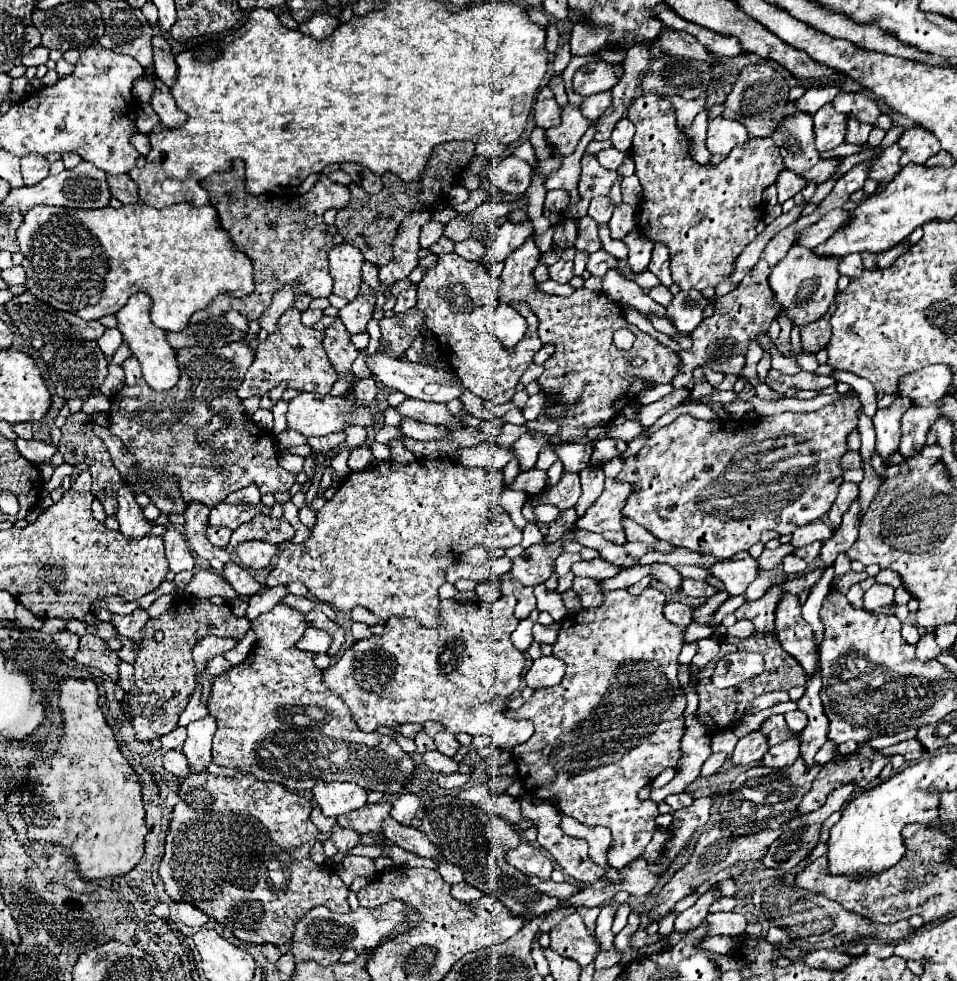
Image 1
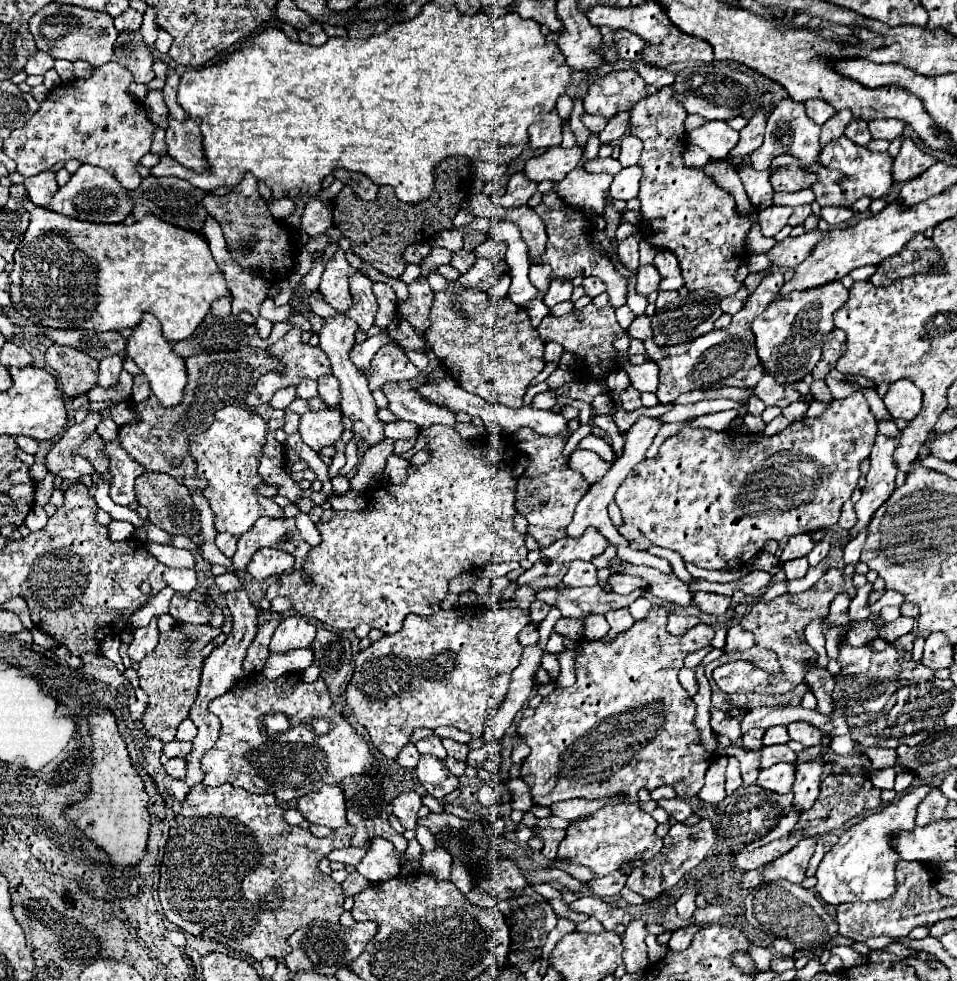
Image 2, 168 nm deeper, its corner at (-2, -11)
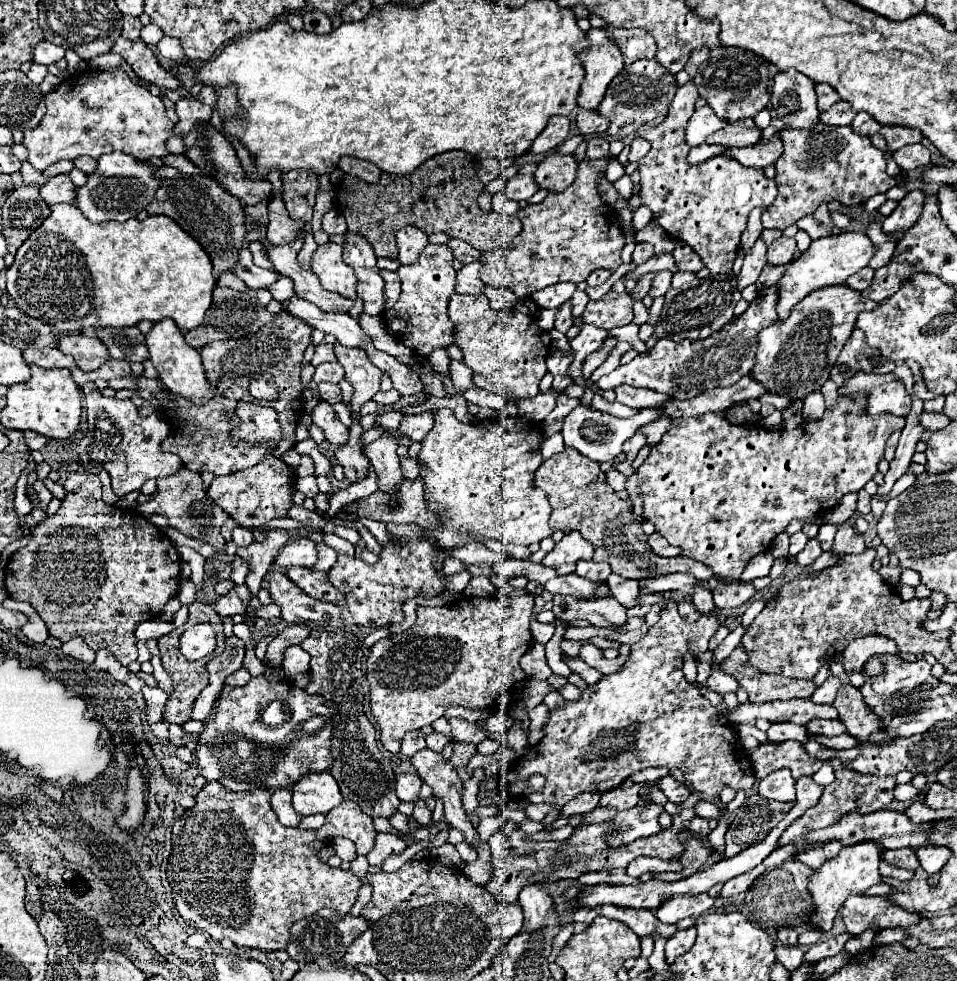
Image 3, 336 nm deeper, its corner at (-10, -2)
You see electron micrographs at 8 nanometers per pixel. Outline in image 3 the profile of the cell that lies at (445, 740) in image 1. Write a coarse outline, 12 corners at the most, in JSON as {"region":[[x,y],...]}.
{"region":[[450,719],[450,739],[478,745],[486,739],[474,723]]}

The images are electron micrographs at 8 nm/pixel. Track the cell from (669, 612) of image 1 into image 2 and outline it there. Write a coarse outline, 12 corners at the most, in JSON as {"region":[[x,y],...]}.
{"region":[[668,616],[668,630],[678,636],[686,634],[700,618]]}

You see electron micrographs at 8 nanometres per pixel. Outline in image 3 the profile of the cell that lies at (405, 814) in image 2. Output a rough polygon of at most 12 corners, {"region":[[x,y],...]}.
{"region":[[396,775],[396,795],[400,801],[416,803],[422,779]]}

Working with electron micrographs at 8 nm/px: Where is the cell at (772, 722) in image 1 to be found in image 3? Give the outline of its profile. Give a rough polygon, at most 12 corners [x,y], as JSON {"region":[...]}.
{"region":[[774,723],[768,729],[770,741],[808,739],[806,727],[796,723]]}

